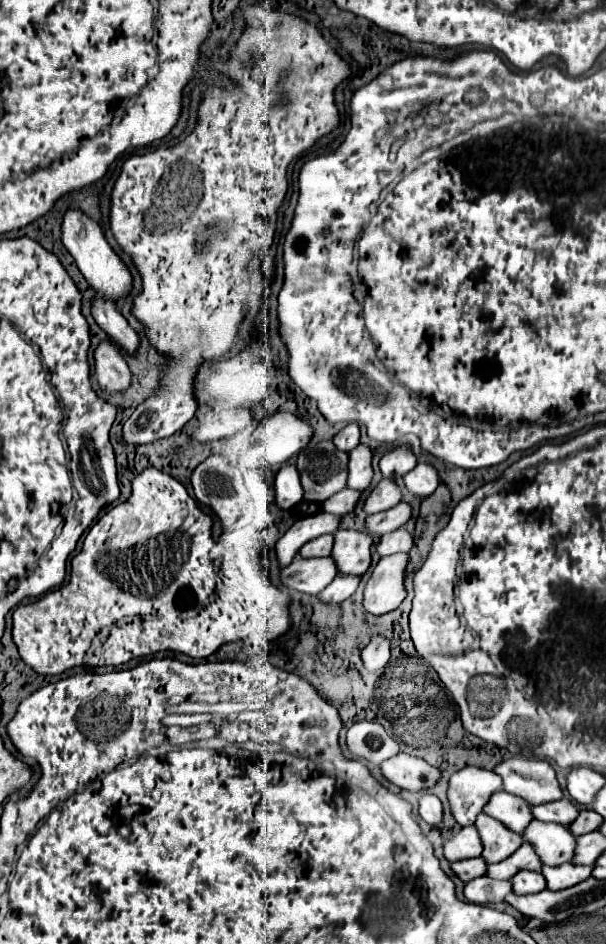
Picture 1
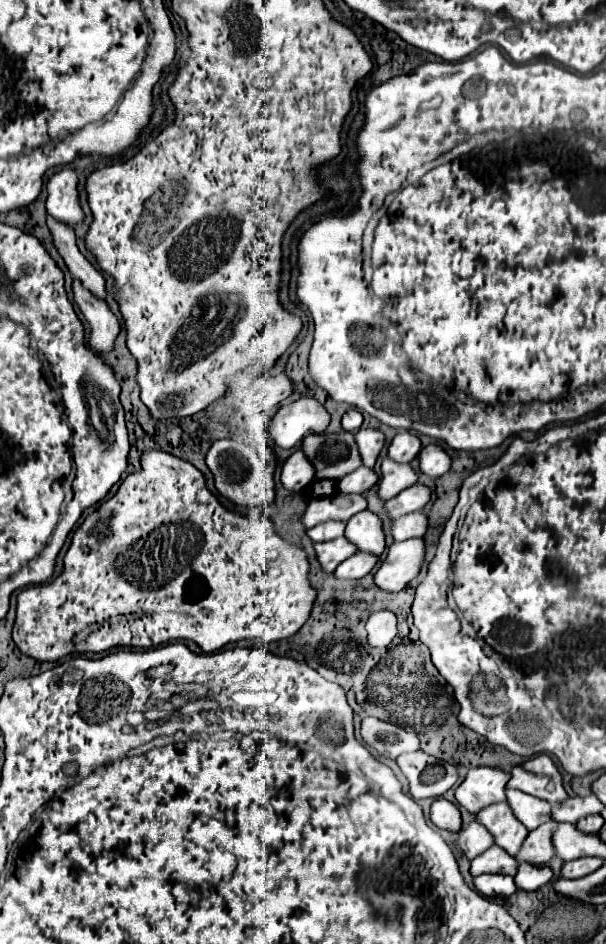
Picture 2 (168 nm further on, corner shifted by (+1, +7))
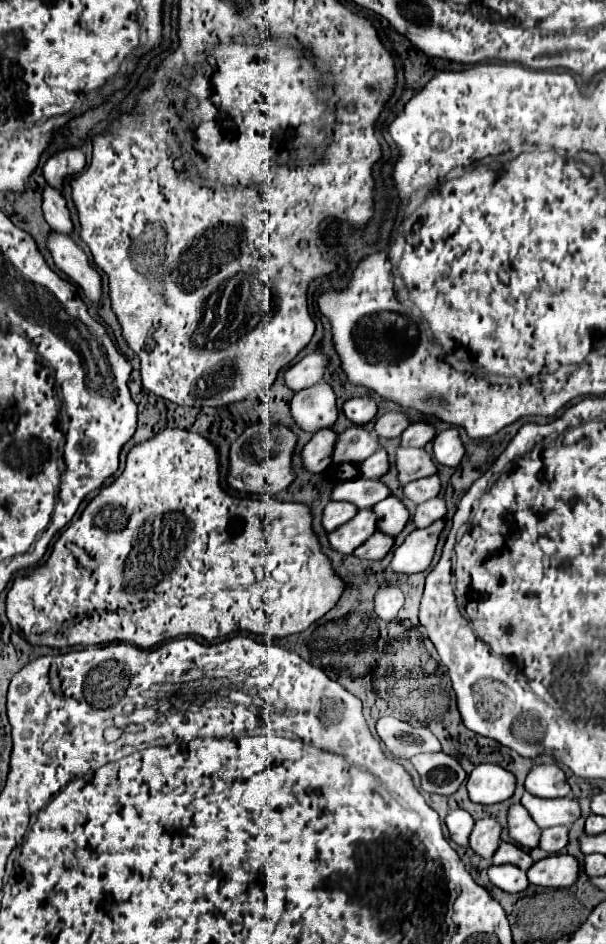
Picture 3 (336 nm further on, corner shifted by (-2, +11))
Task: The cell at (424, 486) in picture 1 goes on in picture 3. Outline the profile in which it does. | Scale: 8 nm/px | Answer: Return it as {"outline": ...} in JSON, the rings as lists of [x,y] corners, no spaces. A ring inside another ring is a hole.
{"outline":[[[447,428],[447,430],[439,432],[433,440],[433,456],[443,466],[451,466],[451,468],[459,466],[463,452],[465,450],[463,450],[463,444],[461,444],[455,428]]]}

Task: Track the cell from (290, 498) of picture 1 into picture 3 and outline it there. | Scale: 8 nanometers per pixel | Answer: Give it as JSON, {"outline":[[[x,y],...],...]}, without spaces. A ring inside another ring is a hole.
{"outline":[[[323,430],[313,434],[313,438],[303,446],[301,460],[307,472],[319,474],[331,464],[331,444],[335,442],[335,436],[333,430]]]}

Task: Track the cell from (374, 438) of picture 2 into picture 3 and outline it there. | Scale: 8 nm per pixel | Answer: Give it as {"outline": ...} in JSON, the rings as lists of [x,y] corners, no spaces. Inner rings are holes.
{"outline":[[[387,412],[383,414],[375,426],[373,426],[373,432],[377,438],[397,438],[401,436],[401,432],[409,426],[409,420],[405,414],[401,412]]]}

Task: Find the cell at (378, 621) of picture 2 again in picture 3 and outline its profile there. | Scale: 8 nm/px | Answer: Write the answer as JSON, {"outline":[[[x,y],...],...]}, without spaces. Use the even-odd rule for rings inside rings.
{"outline":[[[385,588],[385,590],[379,590],[375,596],[375,614],[383,622],[395,620],[401,606],[403,606],[403,594],[399,588]]]}

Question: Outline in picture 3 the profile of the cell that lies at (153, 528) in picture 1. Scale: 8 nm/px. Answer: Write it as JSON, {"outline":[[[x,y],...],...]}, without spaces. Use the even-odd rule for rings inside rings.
{"outline":[[[167,428],[161,430],[151,440],[145,440],[137,444],[127,454],[127,464],[123,474],[109,486],[103,488],[83,510],[81,518],[73,522],[55,542],[53,552],[47,560],[47,564],[39,566],[33,574],[15,578],[9,594],[7,594],[7,616],[13,626],[13,630],[25,638],[33,646],[49,646],[49,648],[63,648],[63,646],[95,646],[95,644],[109,644],[109,642],[131,642],[141,648],[153,648],[155,644],[163,642],[165,638],[177,638],[177,636],[201,636],[205,640],[217,640],[233,632],[253,632],[253,634],[265,634],[265,636],[291,636],[295,632],[307,630],[313,622],[317,622],[323,614],[327,614],[339,600],[343,592],[343,580],[333,572],[327,556],[321,552],[319,540],[311,530],[311,512],[303,504],[293,502],[279,502],[273,498],[237,498],[227,496],[223,488],[219,486],[219,460],[217,450],[211,442],[207,442],[203,436],[179,430],[179,428]],[[291,531],[292,536],[287,536]],[[69,542],[75,542],[77,546],[85,548],[95,558],[95,568],[83,568],[81,562],[75,558],[75,554],[69,550]],[[131,560],[131,562],[129,562]],[[125,570],[125,578],[123,578]],[[271,572],[277,572],[277,580],[271,576]],[[277,596],[277,598],[273,598]]]}

